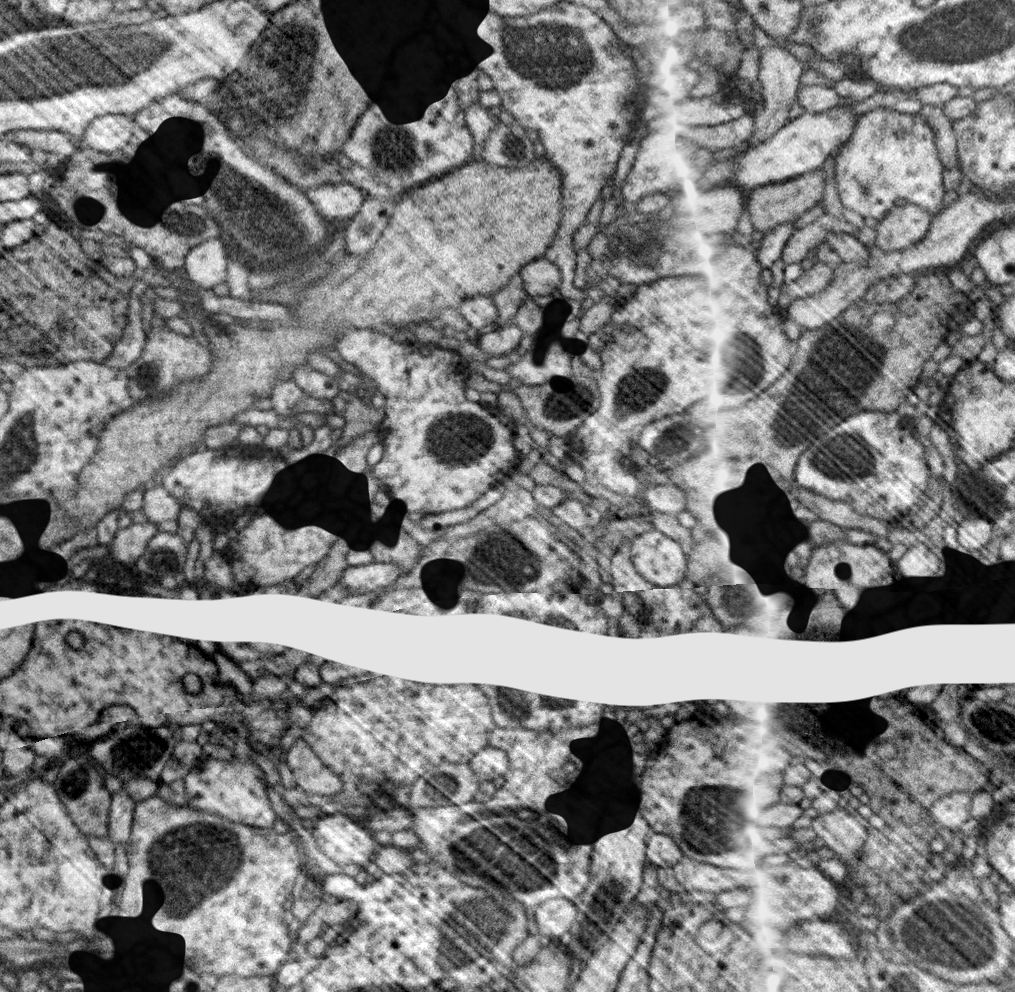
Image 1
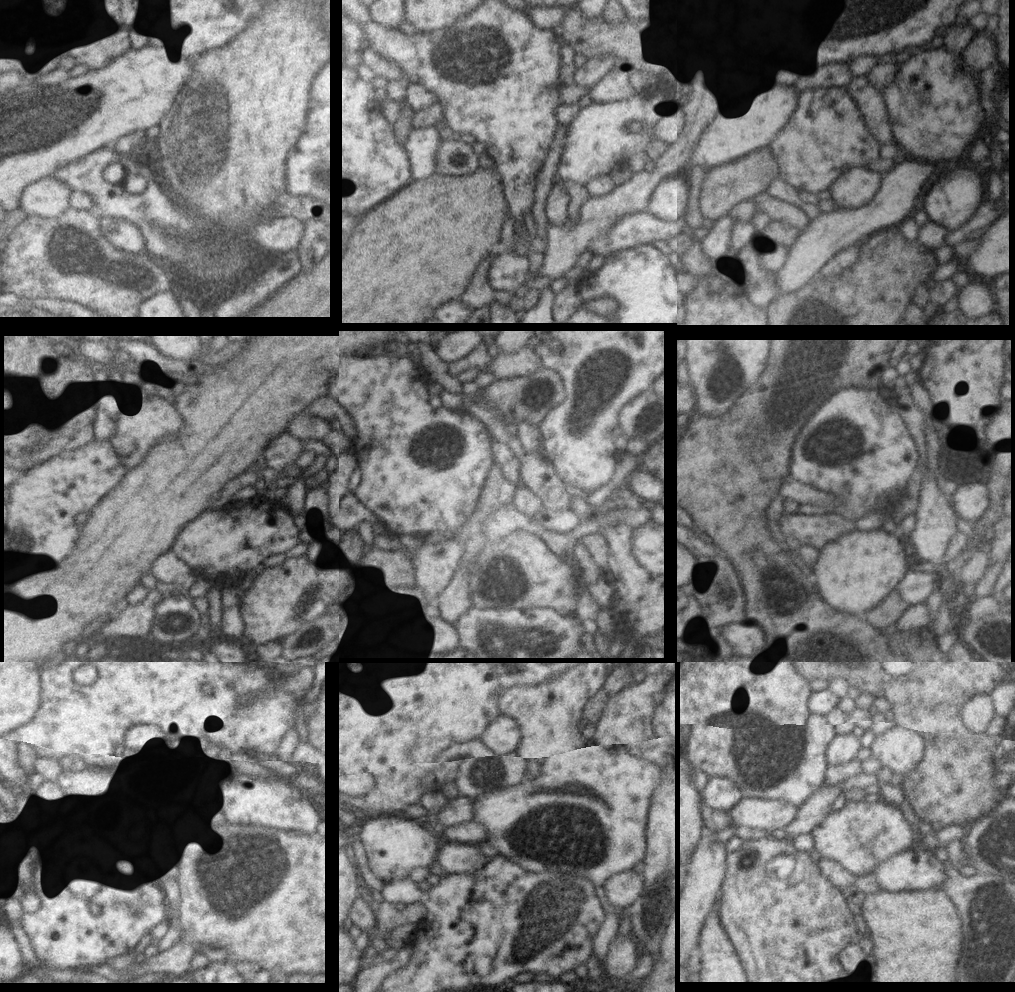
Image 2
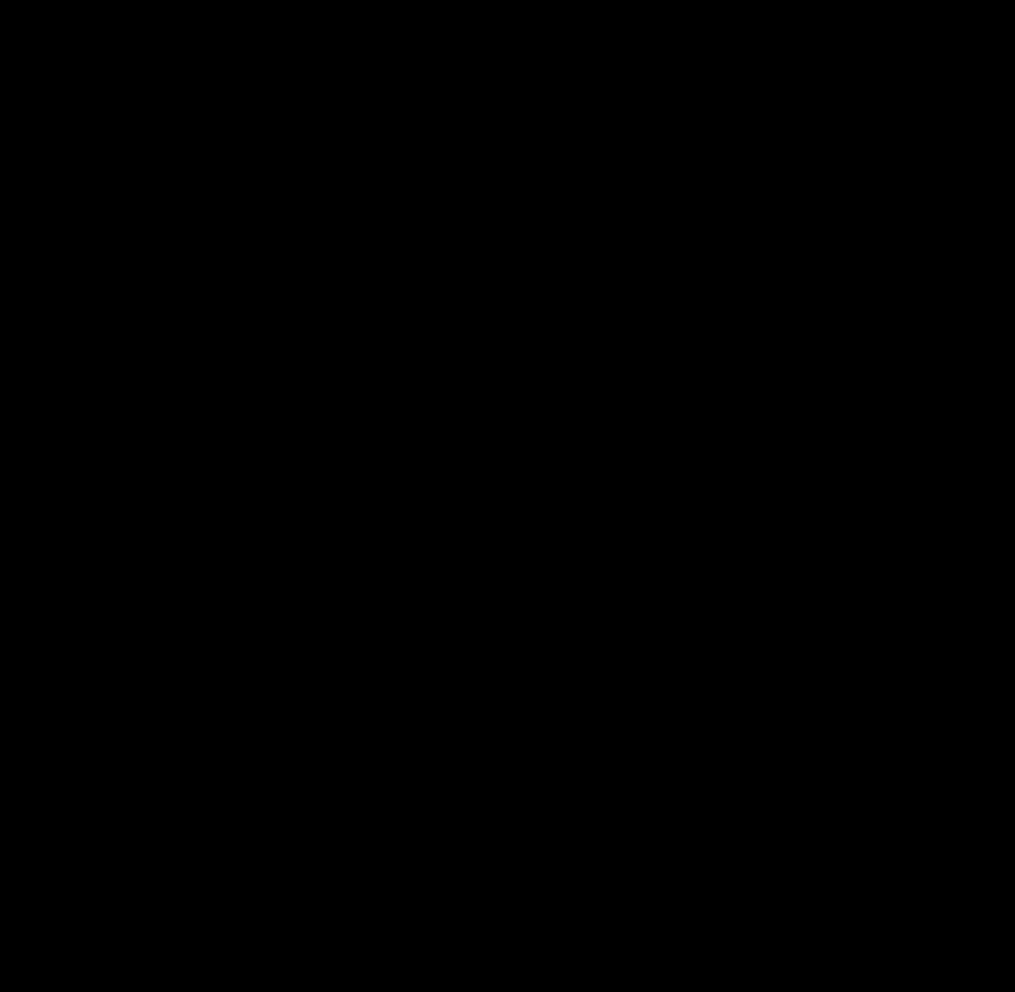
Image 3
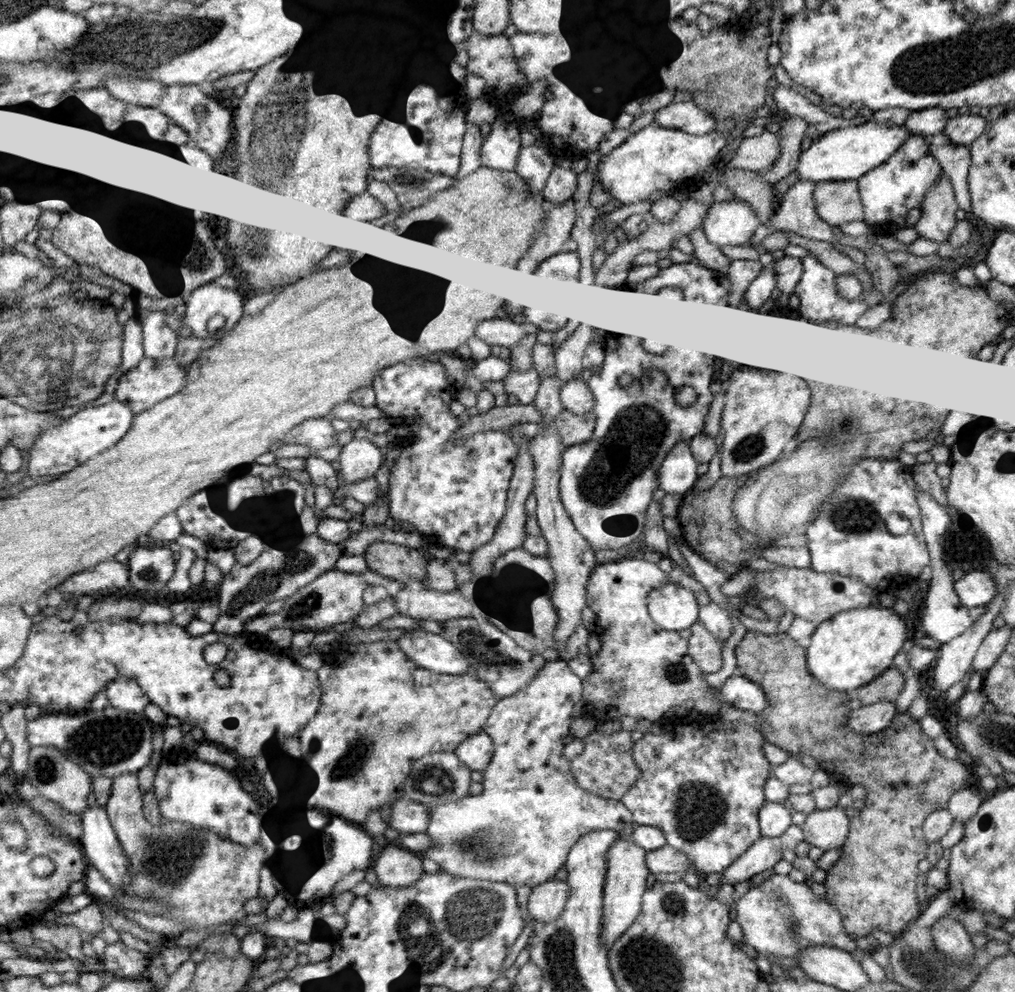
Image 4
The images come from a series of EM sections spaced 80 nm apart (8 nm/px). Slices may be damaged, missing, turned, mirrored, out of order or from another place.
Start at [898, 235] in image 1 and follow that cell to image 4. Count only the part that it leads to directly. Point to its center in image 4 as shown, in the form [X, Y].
[938, 209]

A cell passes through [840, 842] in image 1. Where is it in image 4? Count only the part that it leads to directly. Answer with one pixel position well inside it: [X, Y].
[826, 830]

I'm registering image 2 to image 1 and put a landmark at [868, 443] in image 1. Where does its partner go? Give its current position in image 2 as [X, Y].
[855, 424]

